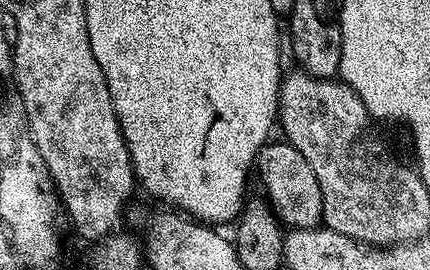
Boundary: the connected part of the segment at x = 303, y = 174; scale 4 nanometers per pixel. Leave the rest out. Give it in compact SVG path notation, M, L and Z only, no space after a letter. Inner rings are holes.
M289 142L274 143L265 144L256 161L256 180L258 176L266 191L266 203L287 229L319 227L322 224L320 182L316 182L316 174L312 166L308 166L308 158L304 158L304 154L300 154L300 150L296 150Z

